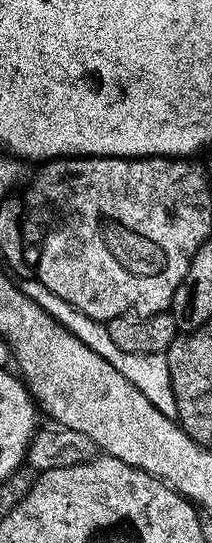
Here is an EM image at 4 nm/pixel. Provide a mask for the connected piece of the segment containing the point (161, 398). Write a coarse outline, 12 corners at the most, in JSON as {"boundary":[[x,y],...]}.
{"boundary":[[42,282],[23,289],[163,416],[176,419],[164,354],[123,352],[106,323],[83,316]]}

